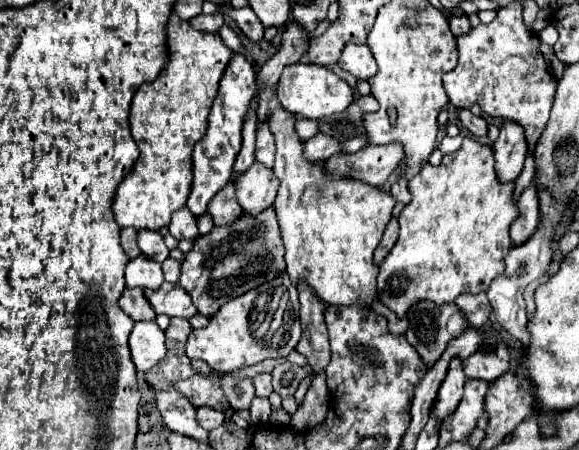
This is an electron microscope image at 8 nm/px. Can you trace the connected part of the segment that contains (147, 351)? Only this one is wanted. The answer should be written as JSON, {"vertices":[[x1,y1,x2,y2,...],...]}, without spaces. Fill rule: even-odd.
{"vertices":[[135,322,129,336,131,360,139,372,147,372,165,356,165,334,155,322]]}

